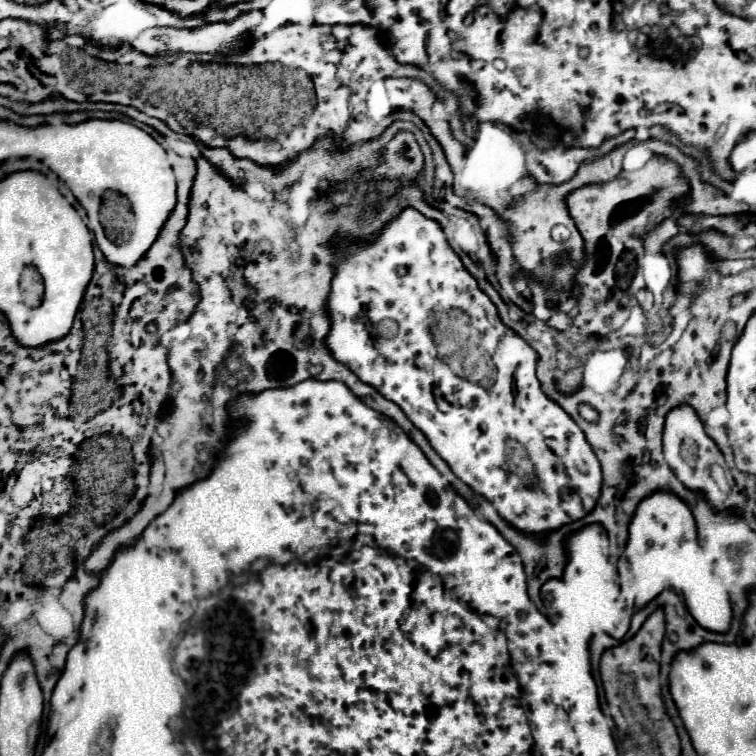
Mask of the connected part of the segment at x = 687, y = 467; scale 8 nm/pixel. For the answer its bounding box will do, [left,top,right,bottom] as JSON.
[662,404,734,510]

